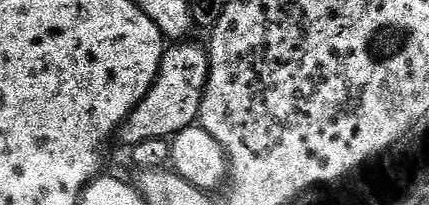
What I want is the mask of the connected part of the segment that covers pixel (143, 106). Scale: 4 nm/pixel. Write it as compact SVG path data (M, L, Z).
M181 40L170 45L161 57L161 67L157 73L157 78L153 81L152 88L147 92L143 101L134 108L133 113L126 118L125 125L119 131L119 139L121 138L125 148L132 148L152 138L169 140L183 128L194 125L201 116L201 101L203 100L203 92L207 88L208 79L209 52L204 45L196 46L193 40Z

